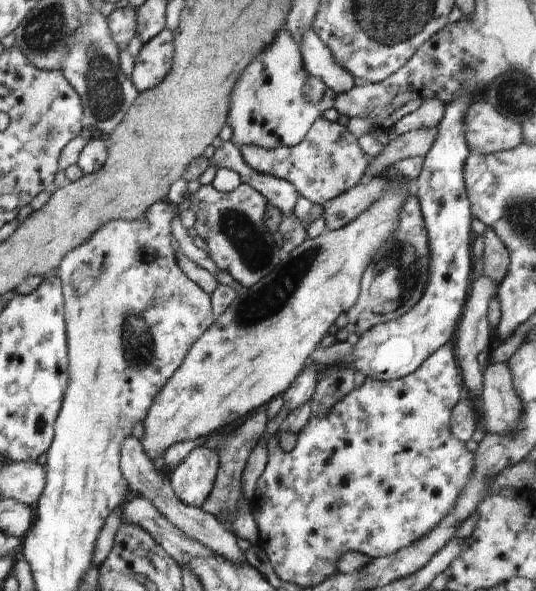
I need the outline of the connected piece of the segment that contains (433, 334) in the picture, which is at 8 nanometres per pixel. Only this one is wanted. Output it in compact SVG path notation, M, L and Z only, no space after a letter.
M464 91L463 95L460 95L457 98L454 98L449 104L446 105L444 110L444 115L442 120L436 126L437 128L437 136L435 142L431 145L429 152L425 155L425 160L423 160L422 170L419 176L415 179L415 195L419 199L420 202L420 209L423 213L425 228L427 229L428 234L428 247L430 250L430 265L429 265L429 278L427 286L425 290L422 292L422 297L419 299L419 302L408 310L402 317L394 318L393 320L378 324L377 326L372 326L366 333L363 333L359 337L359 341L354 344L354 359L352 360L351 364L347 364L353 372L362 372L365 374L366 377L379 379L380 381L390 381L395 379L400 379L401 377L407 376L411 374L414 370L417 370L423 362L427 360L437 349L440 349L445 343L449 343L450 340L453 340L455 336L455 332L458 329L458 324L463 314L463 309L468 299L467 294L469 294L470 284L471 284L471 270L472 270L472 262L471 258L473 258L472 252L472 243L473 243L473 232L471 228L471 219L472 219L472 212L471 212L471 203L469 202L467 191L466 191L466 184L464 181L464 164L466 158L469 156L470 148L467 146L465 140L465 129L464 129L464 116L468 107L468 103L470 100L470 91Z

